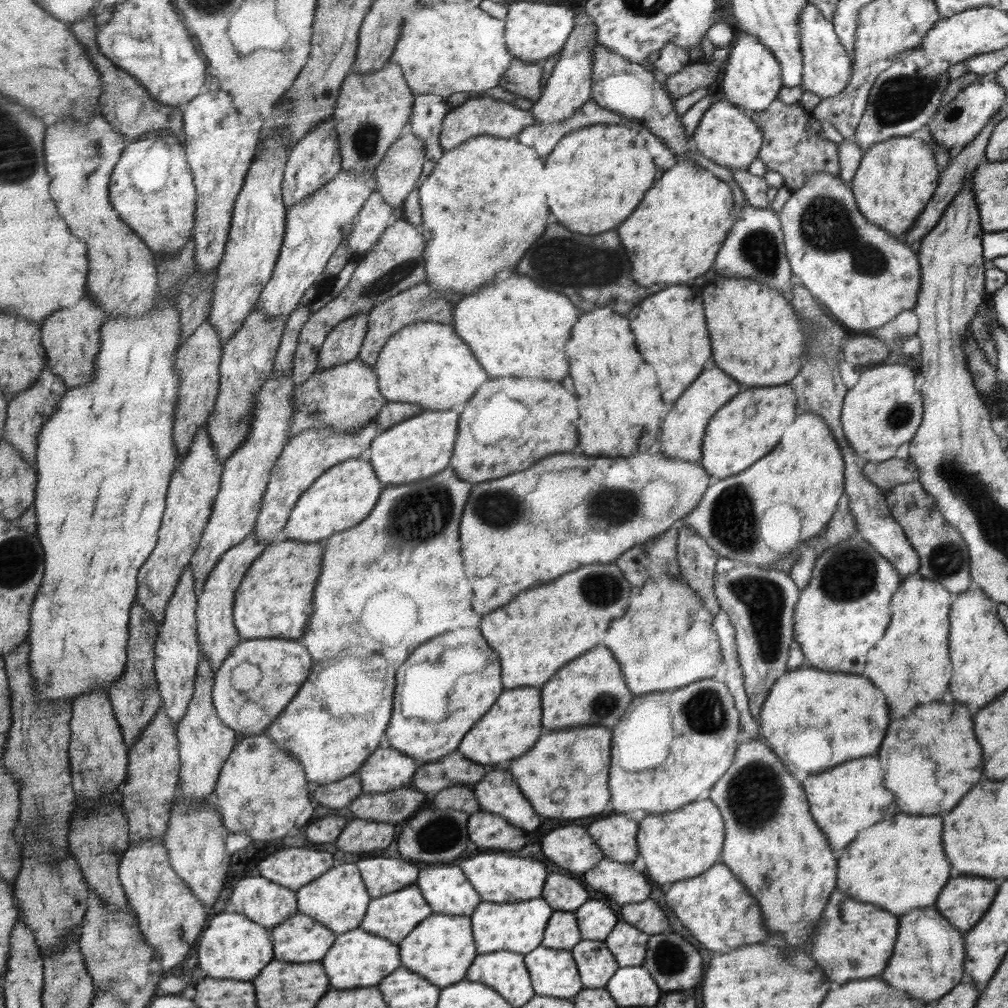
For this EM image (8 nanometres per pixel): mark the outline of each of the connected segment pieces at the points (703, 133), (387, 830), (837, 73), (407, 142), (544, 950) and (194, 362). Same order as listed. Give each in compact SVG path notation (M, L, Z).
M721 99L712 103L703 112L693 139L701 155L705 155L713 163L732 172L739 169L745 170L757 158L757 150L760 150L763 136L760 128L748 113L733 106L727 100Z
M370 820L349 821L337 840L337 846L343 852L358 852L360 856L372 854L373 850L385 850L395 840L395 826L385 822Z
M807 2L803 5L797 17L797 24L799 24L799 50L802 56L800 88L819 96L821 100L830 99L843 90L850 78L852 64L849 57L842 44L839 44L832 23L823 17L813 3Z
M406 128L377 167L378 194L394 211L402 208L408 195L417 189L424 170L426 148L426 142Z
M541 945L525 958L536 994L573 1000L585 989L571 951Z
M205 321L194 334L180 346L176 354L177 373L181 377L179 388L179 402L175 408L175 443L179 451L179 463L187 457L193 439L197 438L197 431L208 425L209 417L213 414L217 395L220 391L221 360L223 359L222 332L211 323Z

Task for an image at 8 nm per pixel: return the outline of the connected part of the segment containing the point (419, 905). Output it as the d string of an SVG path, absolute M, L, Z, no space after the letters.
M413 883L400 891L381 896L381 898L372 898L365 920L360 927L367 930L367 932L375 933L400 944L419 923L423 923L433 913L433 907L425 899L421 887L418 883Z

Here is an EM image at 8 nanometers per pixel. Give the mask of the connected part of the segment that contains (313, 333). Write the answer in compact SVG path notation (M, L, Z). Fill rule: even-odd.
M404 218L395 220L385 230L381 238L368 250L361 262L355 268L349 282L334 298L329 297L321 302L303 330L300 332L299 344L294 358L295 388L303 385L318 371L319 356L324 342L330 332L341 322L357 313L370 313L373 307L383 303L397 293L413 288L421 283L427 283L427 269L425 260L425 235Z

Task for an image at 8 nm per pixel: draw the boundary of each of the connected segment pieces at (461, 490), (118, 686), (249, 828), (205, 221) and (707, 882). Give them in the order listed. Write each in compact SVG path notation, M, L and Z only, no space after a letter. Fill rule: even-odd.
M451 466L441 472L441 476L428 478L416 480L411 486L385 488L379 504L373 509L373 516L369 514L365 524L329 538L323 572L319 576L321 584L317 582L313 600L313 616L305 630L307 634L301 638L313 660L331 660L351 646L363 646L383 654L395 668L399 668L409 654L427 640L459 628L481 626L481 616L473 608L475 592L465 572L459 540L463 508L467 506L473 488L469 482L461 480Z
M137 599L137 602L133 604L129 623L127 665L121 679L111 685L108 690L117 721L123 727L125 743L129 750L138 742L141 733L153 722L163 703L156 677L156 642L160 629L161 626L155 621L155 617L151 616L151 611Z
M267 736L240 737L222 768L214 794L217 795L219 802L217 806L223 812L225 826L235 834L249 834L253 840L261 840L261 842L287 836L291 828L301 828L309 824L315 814L315 806L309 794L309 782L305 778L303 766L291 756L287 756L283 750L279 750L277 744L273 744Z
M225 90L200 94L184 106L186 150L197 187L195 261L197 269L207 273L219 266L229 242L236 202L243 190L248 170L254 163L264 117L254 120L235 107L234 97Z
M719 862L712 865L713 868L708 868L703 873L705 876L699 875L671 884L669 892L665 894L669 900L669 902L666 900L667 906L681 918L681 922L687 926L688 930L691 930L691 934L697 936L697 942L700 942L701 946L707 950L725 954L731 946L753 944L753 942L765 940L769 932L763 926L757 900L747 894L747 890L727 870L727 866ZM733 932L737 932L737 936ZM727 938L731 938L733 942L727 944Z

